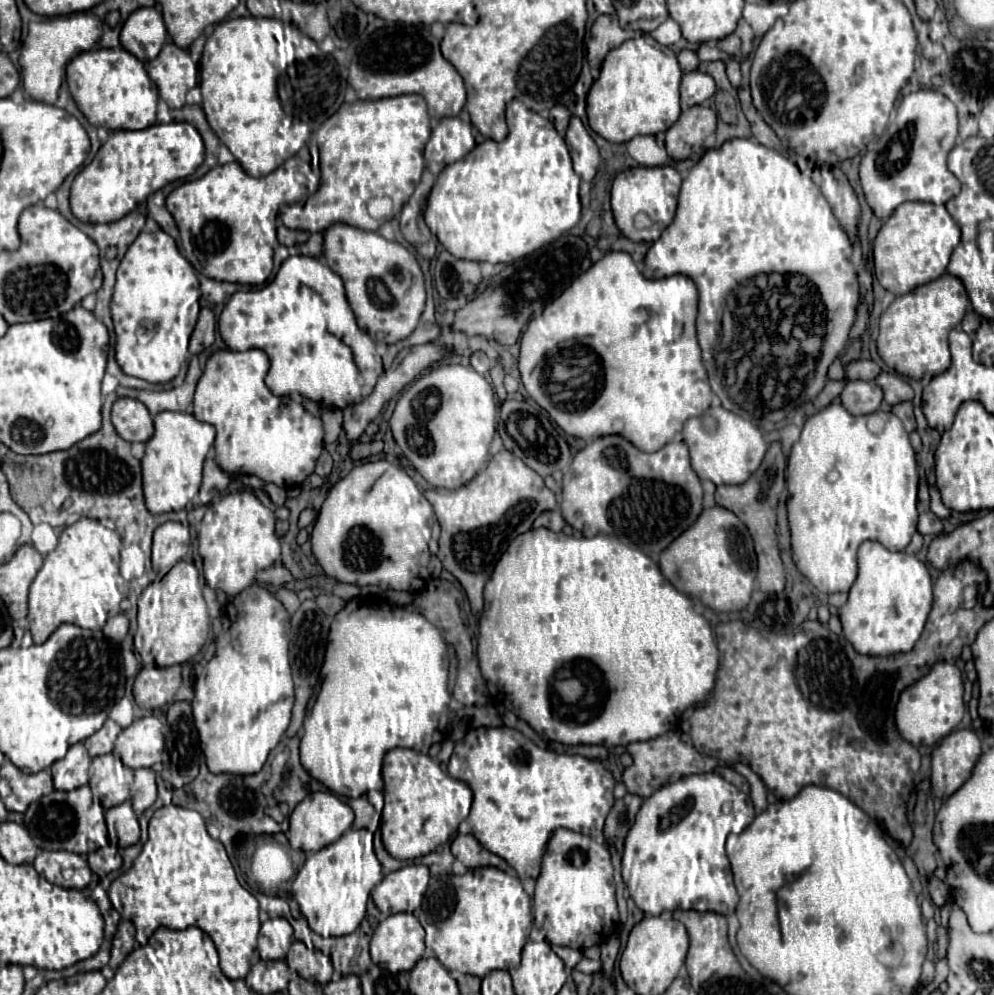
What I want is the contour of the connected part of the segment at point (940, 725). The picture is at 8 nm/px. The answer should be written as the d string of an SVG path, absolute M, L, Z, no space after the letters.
M939 661L931 667L929 675L925 675L913 687L901 693L895 709L895 723L903 739L919 747L919 745L935 745L941 737L949 735L959 725L963 715L965 703L963 703L961 671L951 663Z

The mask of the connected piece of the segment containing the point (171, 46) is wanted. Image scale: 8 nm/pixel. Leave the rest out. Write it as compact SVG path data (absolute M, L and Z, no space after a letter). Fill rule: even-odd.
M171 41L163 45L155 61L147 63L147 71L159 89L159 97L171 109L183 107L187 91L197 83L197 65L189 49L181 49Z

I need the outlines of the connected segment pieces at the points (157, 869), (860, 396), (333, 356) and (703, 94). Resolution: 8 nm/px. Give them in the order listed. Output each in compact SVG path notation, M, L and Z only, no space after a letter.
M177 805L157 809L149 821L149 841L143 845L131 869L111 883L109 899L119 915L135 925L137 941L141 945L145 945L153 931L159 927L169 927L177 931L183 931L187 927L199 927L215 941L223 973L229 979L247 977L257 953L257 935L261 925L259 903L249 891L239 885L223 843L209 837L205 829L205 819L197 811Z
M849 381L841 393L841 403L851 415L869 415L879 409L883 391L875 381Z
M287 257L269 285L247 293L237 291L227 301L219 317L219 333L231 351L257 347L269 355L271 369L265 383L277 397L299 393L331 411L345 409L367 397L375 385L365 385L359 377L351 347L339 341L339 335L323 333L323 327L337 331L355 321L343 285L341 277L315 257Z
M685 73L681 79L681 101L685 105L701 105L703 101L707 101L711 95L715 93L715 81L701 73Z

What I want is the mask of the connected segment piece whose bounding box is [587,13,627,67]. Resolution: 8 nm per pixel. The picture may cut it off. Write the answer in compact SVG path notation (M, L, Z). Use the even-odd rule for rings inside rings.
M599 15L591 27L591 43L587 47L587 59L591 67L601 67L605 55L619 47L627 37L617 23L617 15Z

